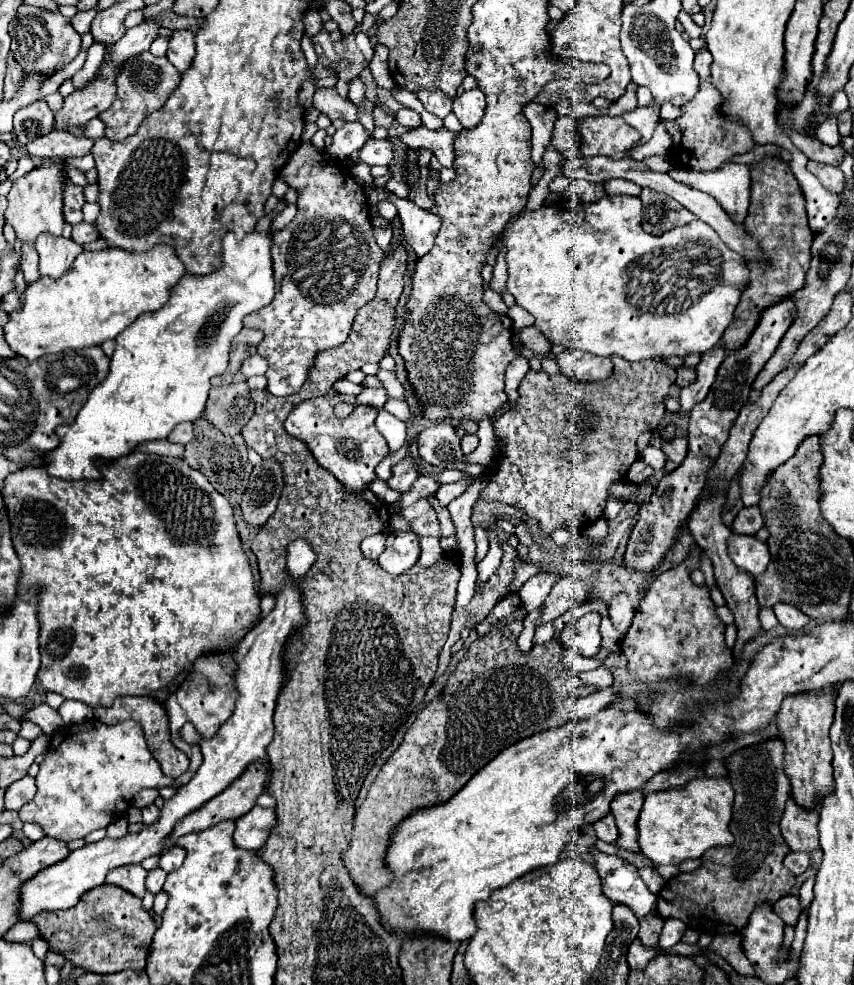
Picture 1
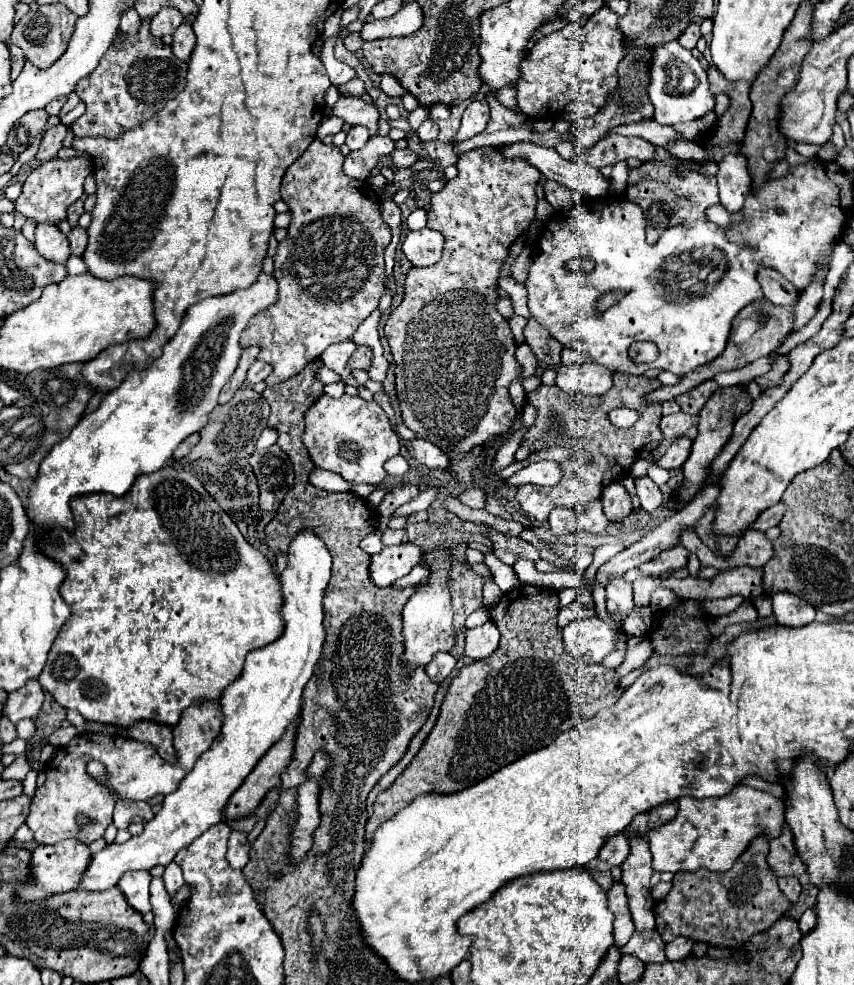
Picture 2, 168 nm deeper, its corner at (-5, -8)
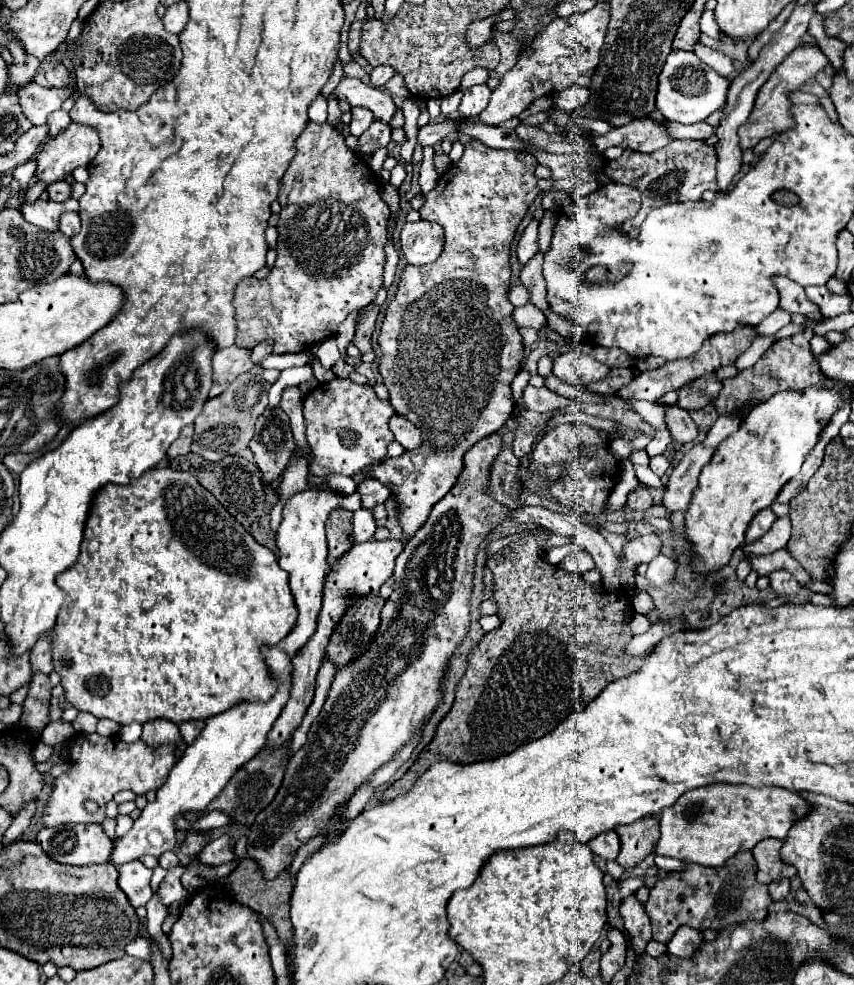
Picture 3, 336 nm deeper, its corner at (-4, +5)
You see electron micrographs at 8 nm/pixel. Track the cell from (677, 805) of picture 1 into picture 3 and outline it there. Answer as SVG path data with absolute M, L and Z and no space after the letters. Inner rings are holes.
M716 783L684 793L672 807L666 807L660 817L660 839L656 855L676 857L686 863L720 867L726 859L742 849L754 849L766 837L784 839L796 817L804 817L812 805L796 791L780 787L750 787Z

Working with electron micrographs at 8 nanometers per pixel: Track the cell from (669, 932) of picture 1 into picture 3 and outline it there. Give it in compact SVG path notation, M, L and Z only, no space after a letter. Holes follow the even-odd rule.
M678 927L676 935L668 941L668 953L676 957L692 957L702 943L702 933L692 927Z

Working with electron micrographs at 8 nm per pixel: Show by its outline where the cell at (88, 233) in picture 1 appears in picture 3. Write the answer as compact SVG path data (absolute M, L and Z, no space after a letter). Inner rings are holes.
M64 213L60 217L60 231L70 239L80 231L80 217L78 213Z

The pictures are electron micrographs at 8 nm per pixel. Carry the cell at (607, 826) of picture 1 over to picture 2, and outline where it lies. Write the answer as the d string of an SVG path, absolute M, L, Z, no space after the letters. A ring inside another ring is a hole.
M613 836L613 840L607 840L599 852L599 860L607 862L609 866L621 866L623 860L629 856L629 842L625 836Z

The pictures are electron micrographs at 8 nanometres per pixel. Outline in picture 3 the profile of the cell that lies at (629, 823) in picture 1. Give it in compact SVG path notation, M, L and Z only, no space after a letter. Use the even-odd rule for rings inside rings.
M630 895L620 903L620 915L624 917L624 927L632 939L636 955L642 955L646 949L646 943L652 939L650 919L644 905L636 899L636 895Z

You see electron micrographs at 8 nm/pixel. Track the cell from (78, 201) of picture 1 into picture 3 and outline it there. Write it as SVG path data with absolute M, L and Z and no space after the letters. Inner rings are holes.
M60 181L60 183L52 183L48 187L48 193L50 193L50 199L52 201L58 201L58 203L64 203L72 197L72 185L68 181Z

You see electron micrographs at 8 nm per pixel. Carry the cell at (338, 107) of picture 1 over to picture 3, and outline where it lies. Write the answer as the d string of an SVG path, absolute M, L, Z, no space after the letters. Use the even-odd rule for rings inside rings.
M344 79L336 87L340 101L350 103L350 107L366 107L374 113L374 119L388 123L394 113L394 101L382 89L364 85L360 79Z

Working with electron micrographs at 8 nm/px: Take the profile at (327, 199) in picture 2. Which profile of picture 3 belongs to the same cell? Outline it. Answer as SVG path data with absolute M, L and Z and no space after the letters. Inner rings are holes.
M308 123L296 139L296 157L280 181L278 201L282 205L278 219L278 257L266 279L242 279L234 291L236 309L236 345L252 349L262 341L274 341L274 353L298 353L316 343L334 337L338 325L348 313L368 305L382 287L388 205L380 199L380 185L372 179L366 163L344 143L344 137L328 123Z

